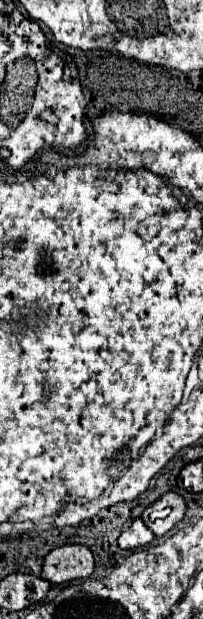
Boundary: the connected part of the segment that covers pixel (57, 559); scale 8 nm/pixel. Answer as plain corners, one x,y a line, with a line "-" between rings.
62,545
50,551
44,559
42,579
50,583
66,583
86,579
94,571
92,551
84,545

